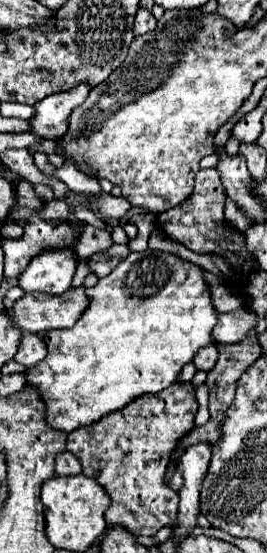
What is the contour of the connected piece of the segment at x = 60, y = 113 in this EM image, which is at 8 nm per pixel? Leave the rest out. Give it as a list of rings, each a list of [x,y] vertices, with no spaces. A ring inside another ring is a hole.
[[[81,82],[81,86],[73,86],[73,90],[65,90],[65,94],[53,94],[37,102],[37,116],[29,120],[31,130],[43,138],[61,138],[61,134],[65,134],[69,128],[69,114],[73,108],[85,102],[89,90],[91,86],[87,82]]]

